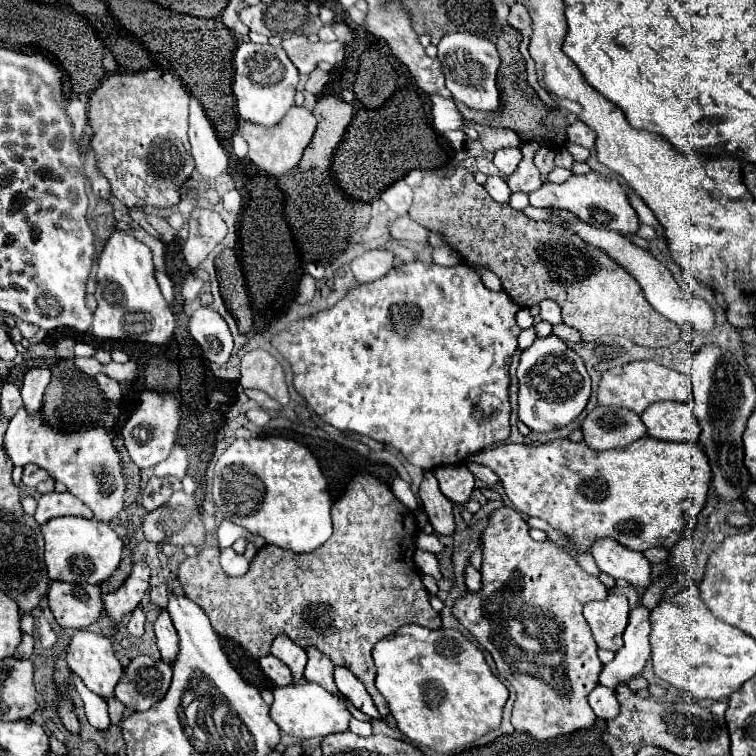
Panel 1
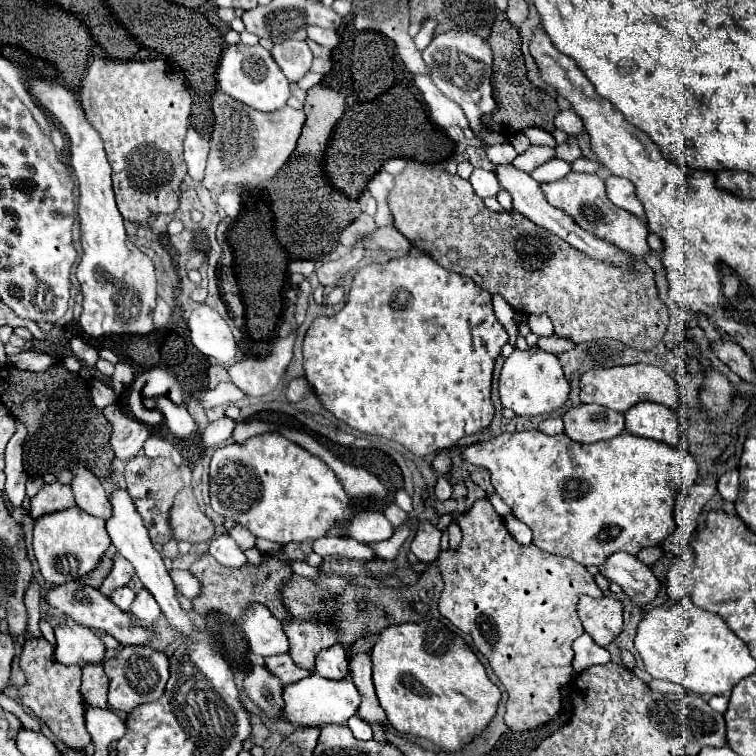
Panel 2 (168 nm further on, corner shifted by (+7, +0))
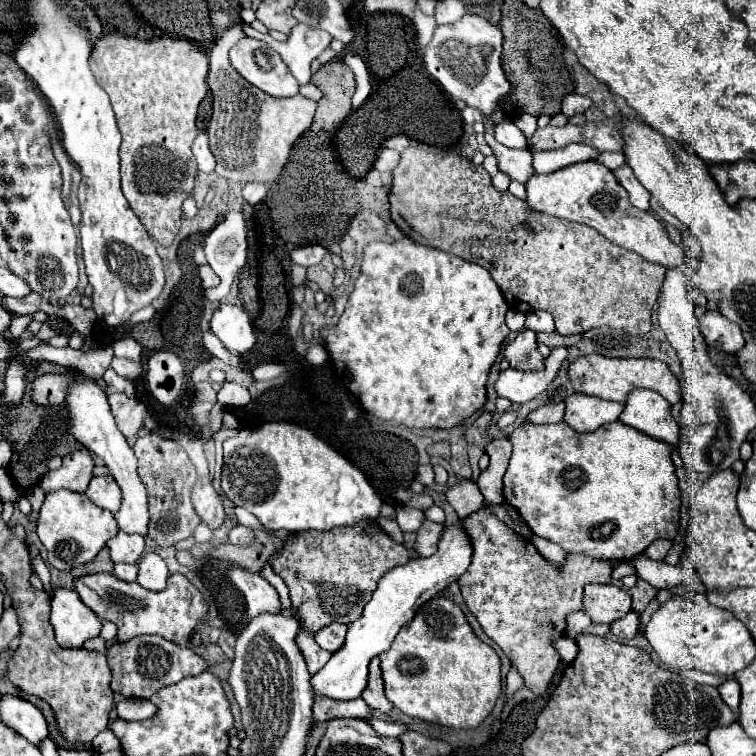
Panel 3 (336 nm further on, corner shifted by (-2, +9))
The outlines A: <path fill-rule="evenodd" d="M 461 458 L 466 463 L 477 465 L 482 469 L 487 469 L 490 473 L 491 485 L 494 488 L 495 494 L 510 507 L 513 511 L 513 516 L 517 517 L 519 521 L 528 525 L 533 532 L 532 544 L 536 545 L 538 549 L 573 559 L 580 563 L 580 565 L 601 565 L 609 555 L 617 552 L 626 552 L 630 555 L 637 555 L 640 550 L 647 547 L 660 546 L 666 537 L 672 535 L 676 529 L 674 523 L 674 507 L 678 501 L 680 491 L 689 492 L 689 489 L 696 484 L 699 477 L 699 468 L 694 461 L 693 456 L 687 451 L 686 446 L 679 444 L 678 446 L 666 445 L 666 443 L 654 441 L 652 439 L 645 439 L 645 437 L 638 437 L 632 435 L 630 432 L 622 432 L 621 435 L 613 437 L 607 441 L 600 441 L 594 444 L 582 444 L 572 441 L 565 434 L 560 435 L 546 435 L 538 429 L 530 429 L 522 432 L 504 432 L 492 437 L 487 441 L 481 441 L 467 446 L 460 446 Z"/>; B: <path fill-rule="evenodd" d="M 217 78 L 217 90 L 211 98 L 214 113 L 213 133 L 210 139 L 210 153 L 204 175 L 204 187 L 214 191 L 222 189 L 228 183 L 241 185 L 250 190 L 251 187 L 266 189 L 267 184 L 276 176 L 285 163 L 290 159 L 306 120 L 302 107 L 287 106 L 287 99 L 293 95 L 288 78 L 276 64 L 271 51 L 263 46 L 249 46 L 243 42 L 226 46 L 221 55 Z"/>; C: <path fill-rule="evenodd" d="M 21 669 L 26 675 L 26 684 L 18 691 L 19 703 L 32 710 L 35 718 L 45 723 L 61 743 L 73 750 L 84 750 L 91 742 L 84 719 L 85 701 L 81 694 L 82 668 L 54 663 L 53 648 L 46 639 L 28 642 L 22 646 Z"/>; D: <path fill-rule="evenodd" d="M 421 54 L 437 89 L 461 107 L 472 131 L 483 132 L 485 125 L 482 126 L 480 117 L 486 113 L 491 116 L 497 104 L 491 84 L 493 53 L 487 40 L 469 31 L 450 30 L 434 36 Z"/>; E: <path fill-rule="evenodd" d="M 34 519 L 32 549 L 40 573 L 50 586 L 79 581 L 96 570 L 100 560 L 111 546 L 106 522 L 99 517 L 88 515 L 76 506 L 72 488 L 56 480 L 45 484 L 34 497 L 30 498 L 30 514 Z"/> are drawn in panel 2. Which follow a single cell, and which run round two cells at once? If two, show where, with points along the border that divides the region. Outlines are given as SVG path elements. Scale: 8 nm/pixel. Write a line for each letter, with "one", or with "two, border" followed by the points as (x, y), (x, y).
A: one
B: two, border (217, 88), (231, 98), (263, 112), (278, 110), (284, 105), (286, 106)
C: one
D: one
E: two, border (75, 506), (44, 514), (35, 520)

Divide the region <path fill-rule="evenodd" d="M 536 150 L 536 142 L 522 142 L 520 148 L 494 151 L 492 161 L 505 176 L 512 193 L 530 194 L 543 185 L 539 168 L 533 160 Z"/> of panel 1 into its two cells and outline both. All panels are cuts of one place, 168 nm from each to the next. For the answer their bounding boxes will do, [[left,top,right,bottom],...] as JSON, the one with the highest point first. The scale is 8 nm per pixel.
[[506,142,543,194],[492,148,523,177]]

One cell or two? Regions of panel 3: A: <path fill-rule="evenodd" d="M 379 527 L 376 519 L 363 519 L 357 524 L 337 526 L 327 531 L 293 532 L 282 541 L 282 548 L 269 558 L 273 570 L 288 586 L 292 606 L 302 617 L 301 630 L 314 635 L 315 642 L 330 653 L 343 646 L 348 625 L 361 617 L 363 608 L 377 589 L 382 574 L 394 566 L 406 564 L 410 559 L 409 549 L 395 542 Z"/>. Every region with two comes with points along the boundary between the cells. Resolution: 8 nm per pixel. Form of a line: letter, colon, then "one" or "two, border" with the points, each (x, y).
A: two, border (347, 625), (339, 621), (333, 621), (322, 626), (313, 634)

